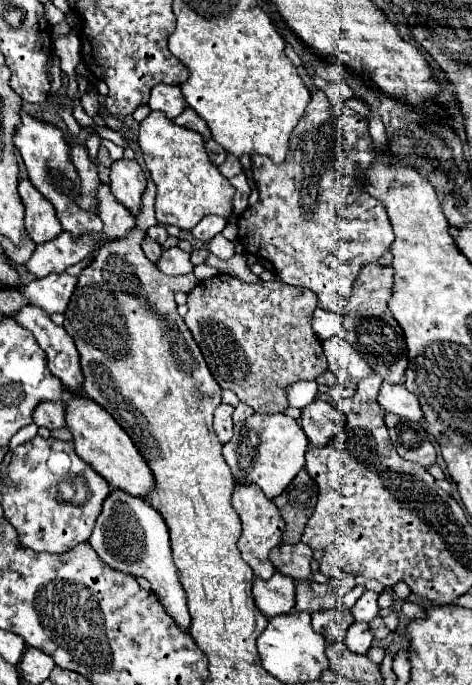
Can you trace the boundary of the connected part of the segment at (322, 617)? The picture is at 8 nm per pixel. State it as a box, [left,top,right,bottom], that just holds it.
[312,601,354,641]

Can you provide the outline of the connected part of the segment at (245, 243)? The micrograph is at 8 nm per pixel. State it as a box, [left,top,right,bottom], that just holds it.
[238,89,394,315]

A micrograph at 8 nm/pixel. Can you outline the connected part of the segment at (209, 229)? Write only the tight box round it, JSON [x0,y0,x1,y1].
[192,215,226,241]

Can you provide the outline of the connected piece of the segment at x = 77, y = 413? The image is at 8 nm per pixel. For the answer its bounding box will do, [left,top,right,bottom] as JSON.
[66,395,154,499]

